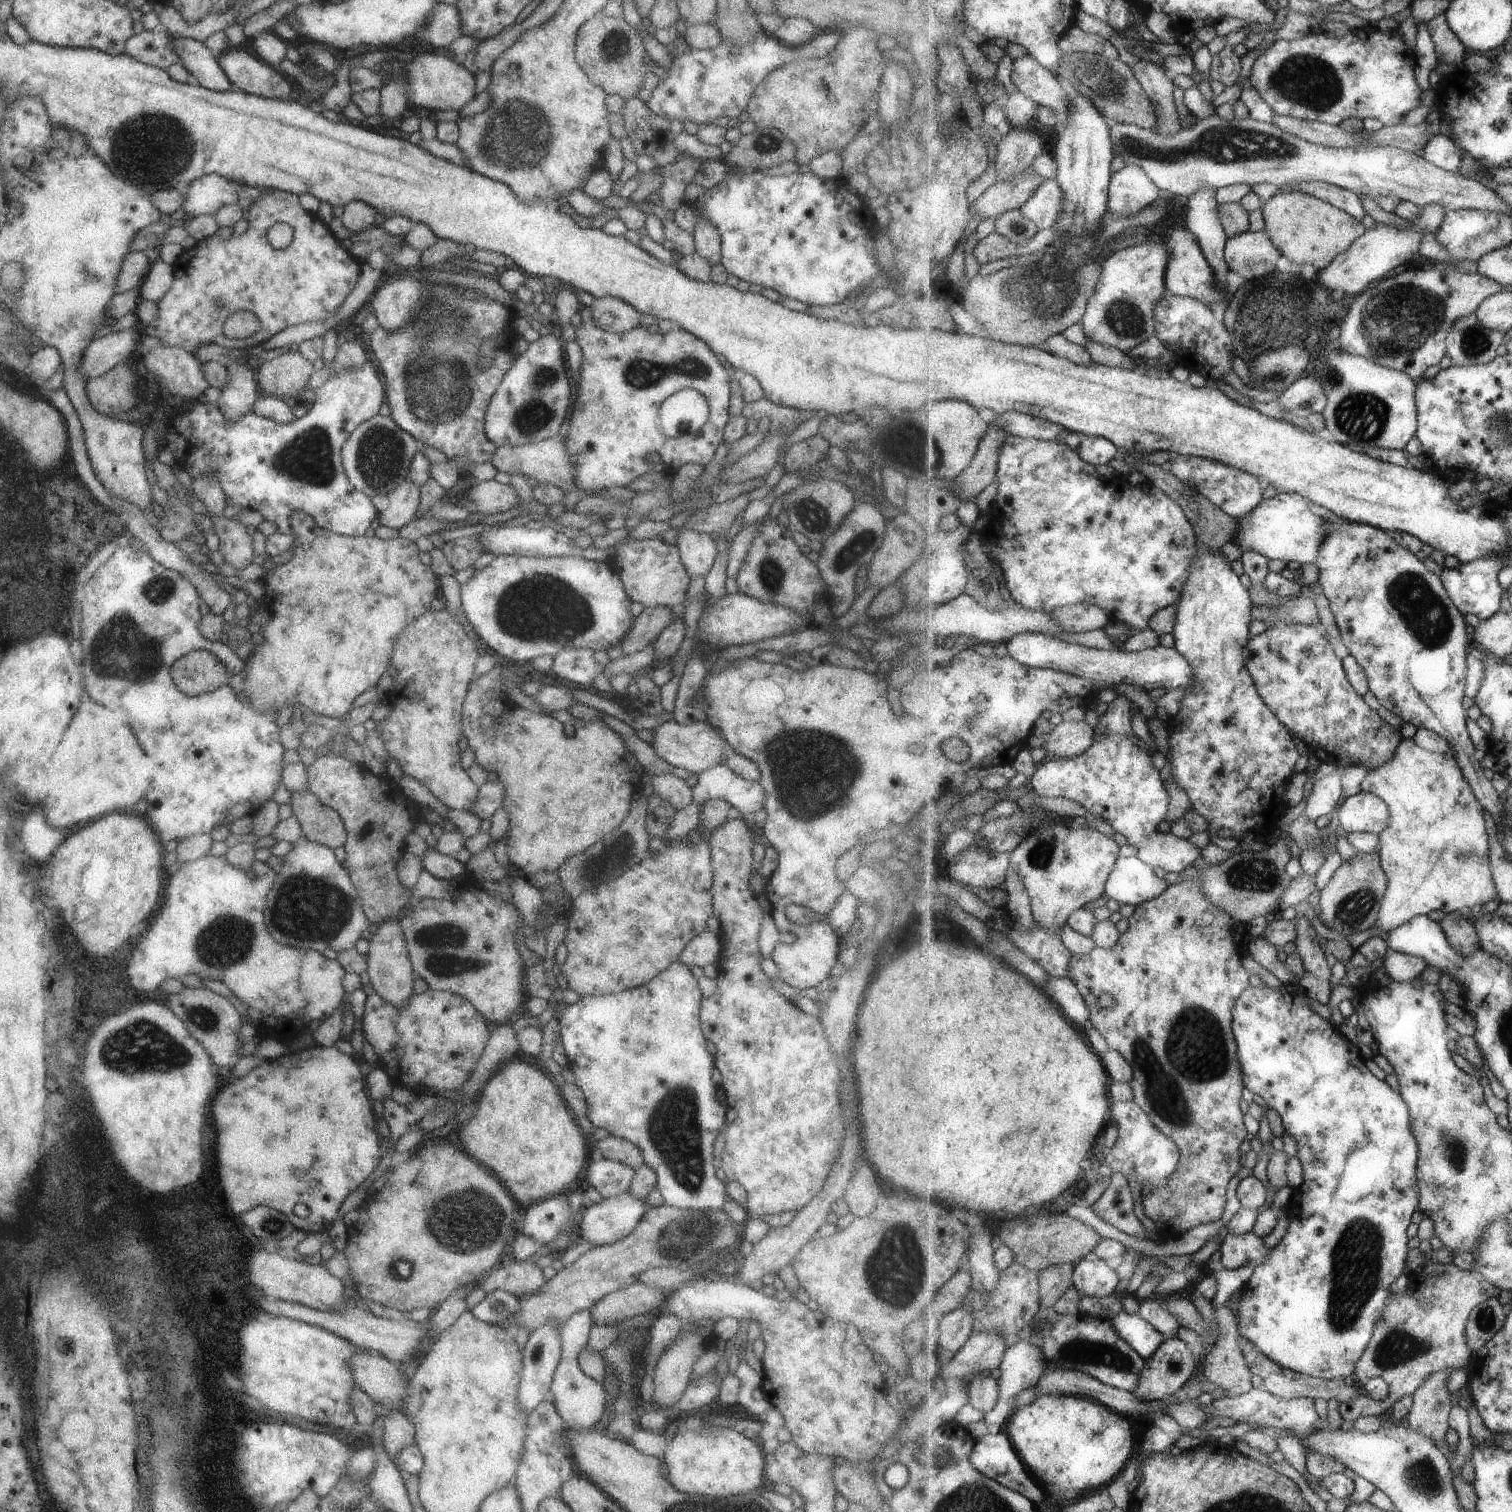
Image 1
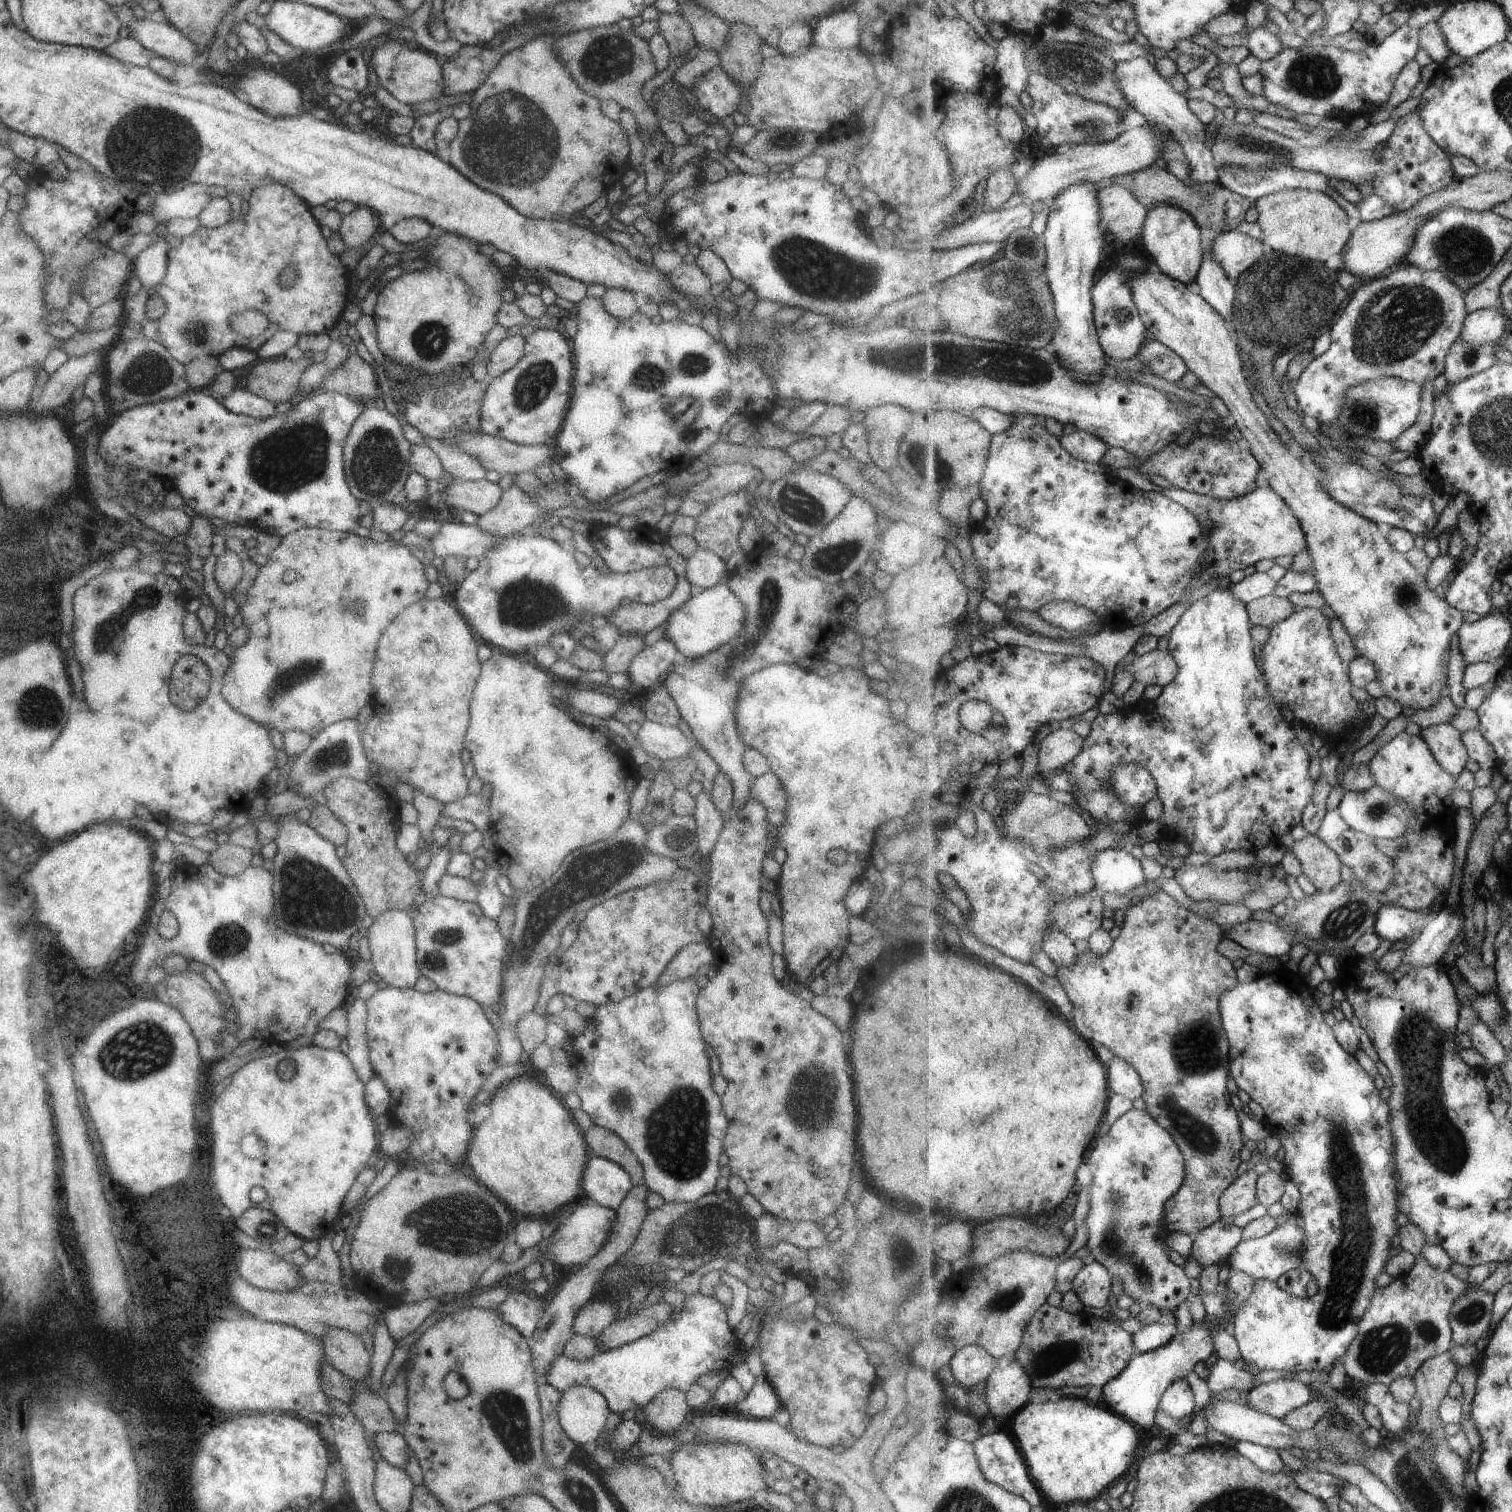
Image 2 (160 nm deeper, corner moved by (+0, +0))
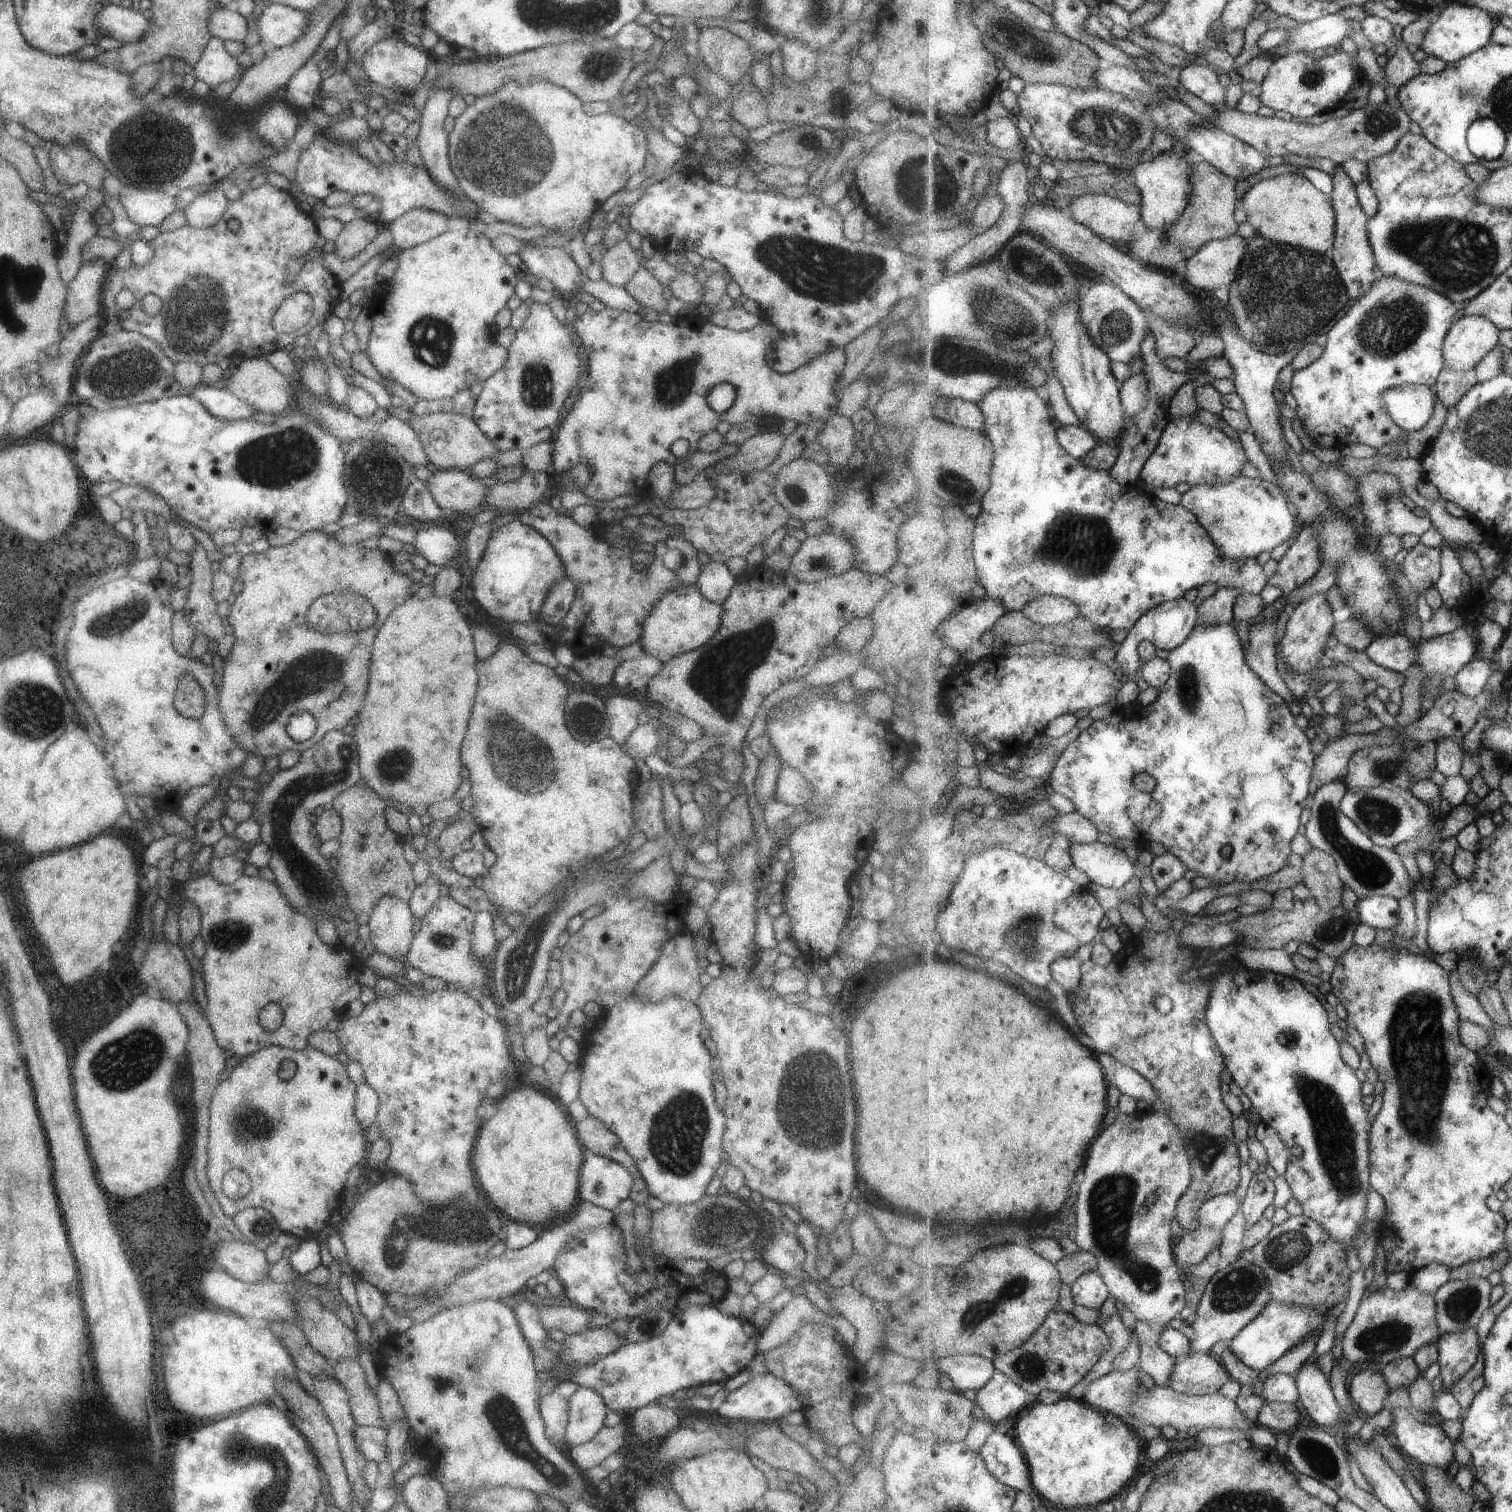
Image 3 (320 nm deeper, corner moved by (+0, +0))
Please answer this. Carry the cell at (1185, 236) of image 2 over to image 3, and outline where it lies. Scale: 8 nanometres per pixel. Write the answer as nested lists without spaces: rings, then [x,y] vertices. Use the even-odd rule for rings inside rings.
[[[1175,145],[1134,168],[1134,183],[1139,187],[1141,194],[1142,221],[1152,229],[1161,231],[1163,236],[1172,233],[1176,228],[1176,224],[1188,208],[1190,194],[1194,189],[1193,164],[1187,158],[1187,151],[1187,146],[1183,148]]]

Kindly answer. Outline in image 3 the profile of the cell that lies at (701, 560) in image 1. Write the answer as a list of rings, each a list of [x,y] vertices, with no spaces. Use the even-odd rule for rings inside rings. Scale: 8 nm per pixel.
[[[709,560],[700,568],[694,585],[706,600],[722,604],[737,578],[733,577],[727,566],[721,562]]]

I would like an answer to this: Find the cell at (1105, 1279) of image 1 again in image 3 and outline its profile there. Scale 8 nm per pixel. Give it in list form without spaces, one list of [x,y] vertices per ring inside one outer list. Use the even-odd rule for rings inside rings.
[[[1091,1271],[1079,1277],[1072,1284],[1072,1291],[1077,1305],[1094,1309],[1101,1309],[1110,1296],[1108,1283],[1098,1271]]]

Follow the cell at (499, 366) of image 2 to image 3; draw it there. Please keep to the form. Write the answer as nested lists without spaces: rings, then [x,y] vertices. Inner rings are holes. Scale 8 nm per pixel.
[[[464,225],[460,228],[447,230],[418,246],[403,249],[402,251],[398,250],[394,253],[397,258],[396,272],[384,285],[378,288],[370,307],[371,332],[369,332],[365,354],[371,365],[379,372],[379,375],[386,380],[393,380],[419,400],[449,397],[451,394],[455,394],[457,390],[468,390],[472,383],[476,383],[477,380],[483,382],[499,370],[505,364],[507,348],[497,344],[492,339],[494,318],[514,294],[514,286],[518,279],[515,277],[515,270],[507,264],[505,257],[493,248],[489,239],[482,234],[481,229]]]

